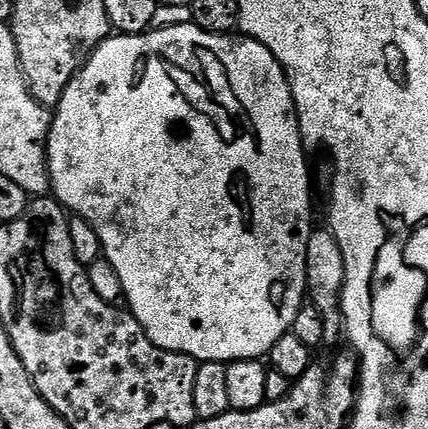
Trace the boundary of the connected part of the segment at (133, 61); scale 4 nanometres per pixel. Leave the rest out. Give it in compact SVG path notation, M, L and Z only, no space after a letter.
M190 22L171 24L168 28L158 28L148 30L138 36L122 34L108 36L106 40L99 43L98 50L88 58L87 63L75 73L69 82L61 102L53 109L51 130L47 134L47 172L51 176L50 191L53 193L54 199L58 200L68 213L74 214L78 219L89 222L89 226L93 226L97 238L101 238L103 256L111 263L113 270L117 270L117 275L121 277L121 286L125 286L126 307L131 315L137 318L137 322L141 322L145 334L157 347L164 348L166 352L180 352L200 362L263 360L273 350L277 338L290 332L297 314L303 309L307 296L307 247L313 231L313 225L311 225L311 172L307 169L308 153L303 147L303 135L299 133L299 119L295 113L295 99L291 93L291 84L287 80L281 62L277 62L277 58L273 58L273 54L268 48L261 46L261 42L249 40L242 34L206 32Z

